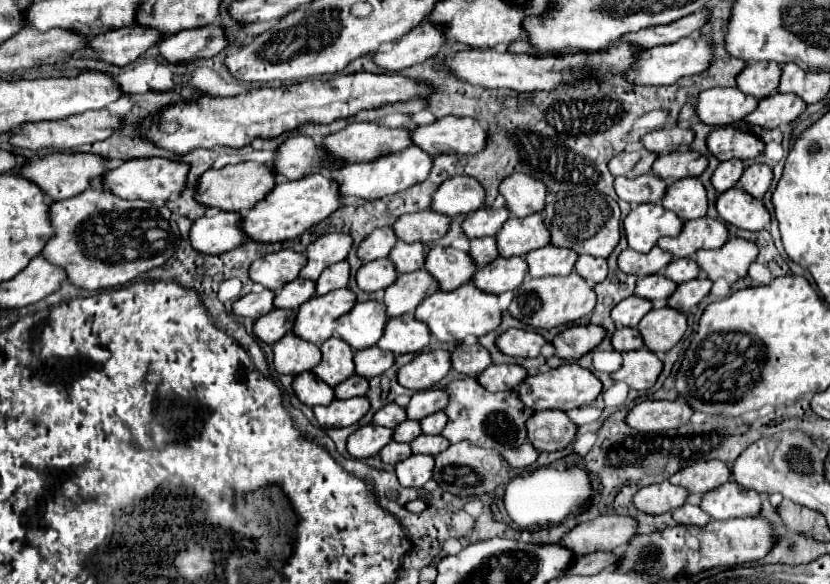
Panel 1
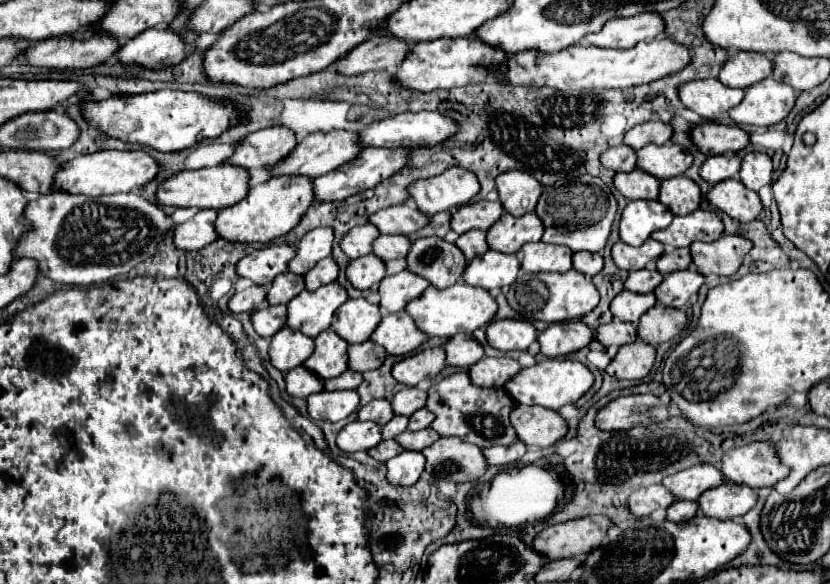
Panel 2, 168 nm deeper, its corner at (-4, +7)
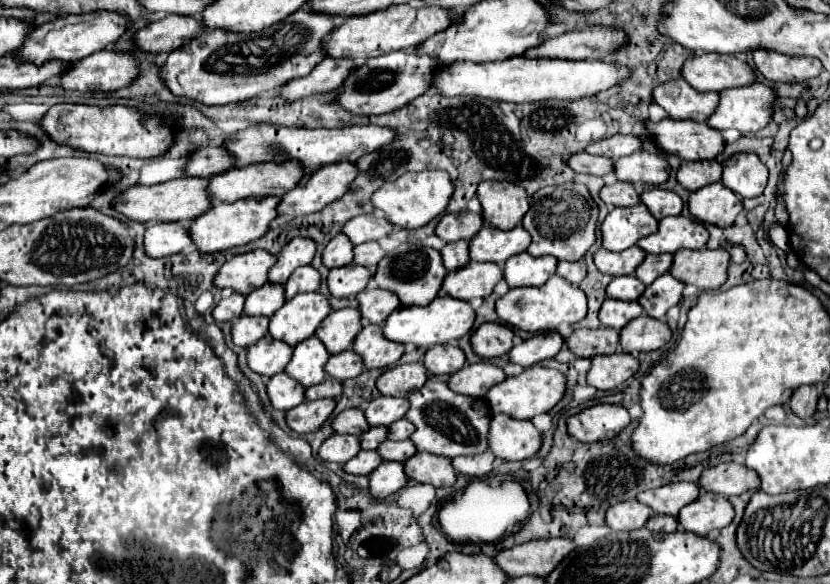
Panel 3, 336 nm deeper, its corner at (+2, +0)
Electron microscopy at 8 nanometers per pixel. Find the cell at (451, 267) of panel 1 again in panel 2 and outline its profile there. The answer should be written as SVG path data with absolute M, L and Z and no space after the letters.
M437 236L413 240L405 260L409 272L425 278L439 290L453 286L467 266L459 248Z

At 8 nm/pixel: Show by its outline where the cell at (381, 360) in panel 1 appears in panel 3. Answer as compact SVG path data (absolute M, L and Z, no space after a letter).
M343 351L343 353L337 353L337 355L331 355L331 359L327 361L325 365L325 371L339 379L339 381L345 381L345 379L353 379L349 375L361 375L361 371L365 369L365 365L361 363L361 357L355 353L355 351Z

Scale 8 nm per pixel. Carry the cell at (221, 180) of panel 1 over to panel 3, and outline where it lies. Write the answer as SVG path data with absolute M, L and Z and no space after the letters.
M181 177L181 179L173 179L173 181L165 181L165 183L157 183L157 185L135 185L129 187L115 203L115 209L119 213L123 213L129 219L147 223L153 219L161 219L161 221L193 221L197 219L197 215L203 215L211 203L209 203L209 195L205 195L205 183L209 183L209 179L193 179L193 177Z

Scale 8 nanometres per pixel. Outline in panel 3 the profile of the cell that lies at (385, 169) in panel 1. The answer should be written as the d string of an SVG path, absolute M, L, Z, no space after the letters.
M349 161L321 165L317 171L307 173L303 181L283 195L277 211L279 215L303 217L321 211L325 205L341 199L349 191L349 183L357 179L357 165Z

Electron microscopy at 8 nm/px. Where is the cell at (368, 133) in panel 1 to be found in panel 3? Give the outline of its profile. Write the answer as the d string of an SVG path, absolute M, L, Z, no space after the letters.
M289 161L289 163L251 163L251 165L245 165L245 167L231 169L231 171L225 171L221 175L215 175L209 181L209 191L211 191L213 201L225 201L225 203L233 203L237 199L247 199L247 197L259 197L259 195L279 195L279 197L283 197L287 191L297 187L297 183L301 183L303 173L305 173L305 167L301 167L301 163L297 163L297 161Z

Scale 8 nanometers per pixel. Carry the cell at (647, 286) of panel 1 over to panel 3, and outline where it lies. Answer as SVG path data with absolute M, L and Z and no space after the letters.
M615 277L607 287L607 297L621 299L621 301L637 301L645 291L645 285L635 277Z

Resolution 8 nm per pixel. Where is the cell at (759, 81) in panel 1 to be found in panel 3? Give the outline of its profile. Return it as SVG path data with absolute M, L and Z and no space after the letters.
M699 53L683 67L683 77L697 91L717 91L747 87L757 81L753 67L735 55Z

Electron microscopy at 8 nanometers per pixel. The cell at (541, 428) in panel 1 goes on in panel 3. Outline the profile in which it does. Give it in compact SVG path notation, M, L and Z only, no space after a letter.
M493 415L489 429L489 449L505 461L523 461L533 457L541 447L541 431L531 421Z

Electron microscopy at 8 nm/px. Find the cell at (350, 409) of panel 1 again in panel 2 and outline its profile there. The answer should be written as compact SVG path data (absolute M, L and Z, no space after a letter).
M355 390L345 392L317 392L307 396L307 412L315 422L339 422L355 412L359 396Z

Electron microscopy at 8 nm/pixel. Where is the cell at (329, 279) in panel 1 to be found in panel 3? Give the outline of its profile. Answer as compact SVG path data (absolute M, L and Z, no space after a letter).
M305 265L299 267L289 281L285 283L285 297L293 299L299 293L309 293L309 291L317 291L321 285L321 275L313 265Z

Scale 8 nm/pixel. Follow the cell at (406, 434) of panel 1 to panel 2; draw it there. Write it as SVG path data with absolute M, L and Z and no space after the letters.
M393 416L393 418L387 422L387 426L381 428L383 440L395 438L395 436L399 436L403 430L407 430L407 420L409 420L407 416Z

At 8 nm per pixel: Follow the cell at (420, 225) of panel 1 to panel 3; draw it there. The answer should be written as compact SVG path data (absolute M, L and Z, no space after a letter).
M361 215L345 223L343 231L349 235L353 245L361 245L365 241L379 241L381 237L387 237L395 227L385 217L377 215Z

